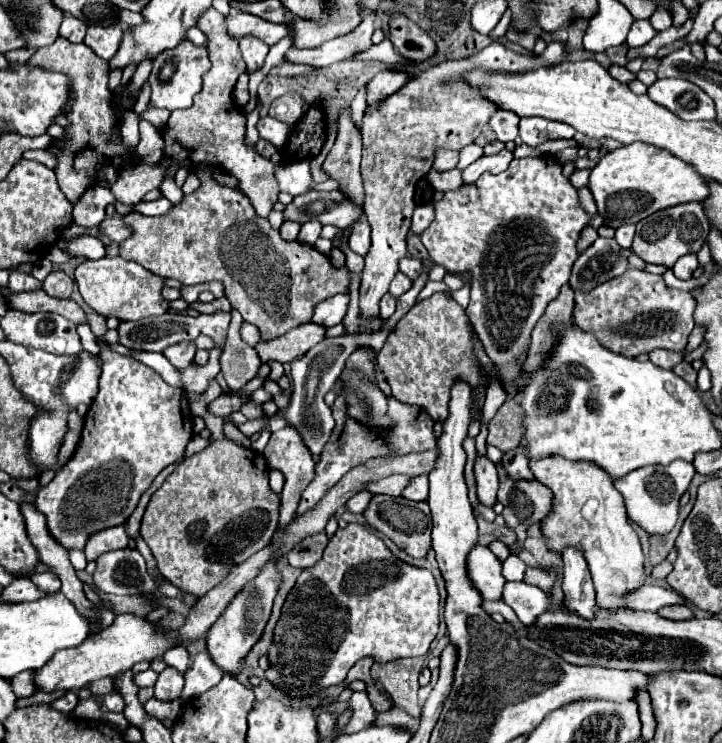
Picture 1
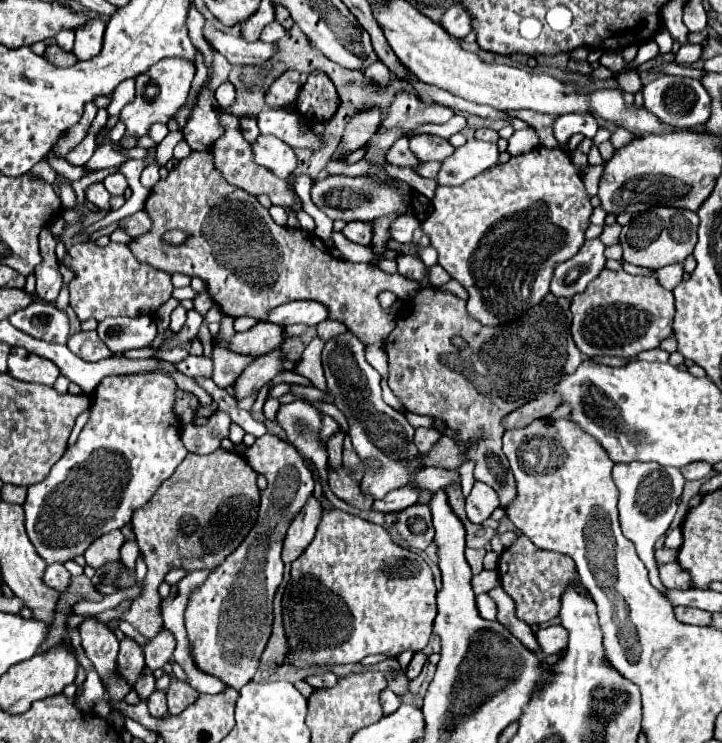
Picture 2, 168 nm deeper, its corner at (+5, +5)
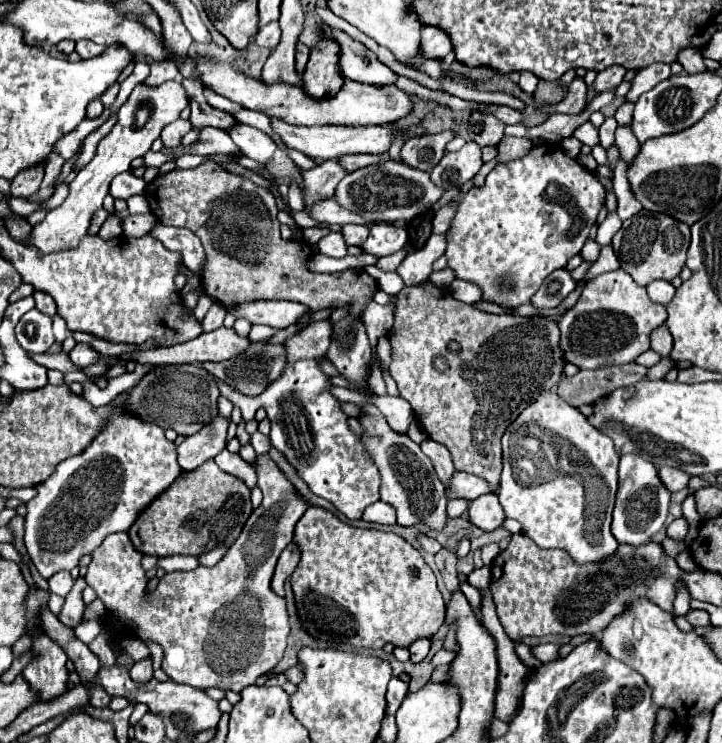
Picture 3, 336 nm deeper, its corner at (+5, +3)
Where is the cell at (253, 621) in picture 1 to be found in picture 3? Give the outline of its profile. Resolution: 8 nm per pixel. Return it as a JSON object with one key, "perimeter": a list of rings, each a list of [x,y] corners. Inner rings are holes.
{"perimeter":[[[269,453],[257,455],[253,469],[257,473],[257,485],[263,491],[263,503],[251,513],[239,539],[229,547],[225,557],[215,567],[199,565],[197,569],[187,573],[167,573],[159,581],[155,593],[147,595],[147,579],[145,571],[141,569],[141,553],[133,549],[133,543],[127,533],[113,533],[113,537],[105,537],[105,541],[91,553],[91,563],[85,581],[105,603],[107,611],[111,613],[109,619],[119,629],[133,623],[137,627],[137,637],[145,643],[157,641],[165,651],[161,669],[177,683],[187,683],[197,689],[219,687],[223,691],[231,689],[235,693],[241,693],[243,687],[255,683],[261,675],[269,673],[283,659],[289,635],[287,609],[285,599],[273,593],[271,579],[277,559],[287,547],[287,543],[293,539],[295,525],[309,507],[309,501],[295,489],[295,485],[285,477],[285,473],[277,467]]]}

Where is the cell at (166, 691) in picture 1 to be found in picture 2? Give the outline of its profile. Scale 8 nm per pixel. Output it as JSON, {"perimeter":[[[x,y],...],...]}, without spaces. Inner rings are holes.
{"perimeter":[[[155,691],[151,693],[149,701],[147,701],[147,707],[149,707],[149,715],[155,717],[155,719],[163,719],[167,715],[167,701],[165,701],[165,693],[163,691]]]}

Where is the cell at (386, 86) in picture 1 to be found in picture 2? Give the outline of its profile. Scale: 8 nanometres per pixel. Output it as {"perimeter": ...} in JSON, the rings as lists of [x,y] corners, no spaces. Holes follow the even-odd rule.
{"perimeter":[[[375,109],[365,111],[365,113],[357,113],[357,115],[347,123],[345,133],[343,133],[343,137],[341,137],[341,141],[339,141],[339,147],[337,147],[337,151],[333,153],[331,159],[333,159],[333,161],[337,161],[337,159],[341,159],[341,157],[347,159],[353,151],[361,149],[361,147],[371,139],[371,135],[377,131],[379,123],[381,123],[381,113],[375,111]]]}

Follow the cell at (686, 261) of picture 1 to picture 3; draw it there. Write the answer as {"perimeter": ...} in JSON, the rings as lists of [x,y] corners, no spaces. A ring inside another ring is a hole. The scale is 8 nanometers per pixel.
{"perimeter":[[[657,279],[657,281],[651,281],[651,283],[647,285],[647,293],[649,293],[651,301],[665,305],[667,301],[673,299],[675,287],[673,287],[671,281],[661,281],[661,279]]]}

